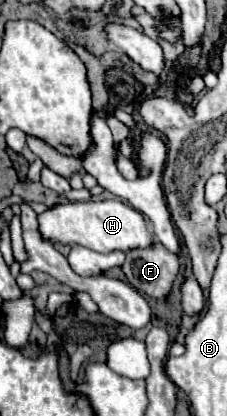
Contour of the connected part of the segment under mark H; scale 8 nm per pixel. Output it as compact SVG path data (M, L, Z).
M118 199L88 201L88 203L58 203L52 209L38 215L38 223L42 235L52 243L56 241L66 245L78 243L98 253L110 253L110 251L126 253L130 249L150 247L154 243L154 235L148 229L144 215Z

